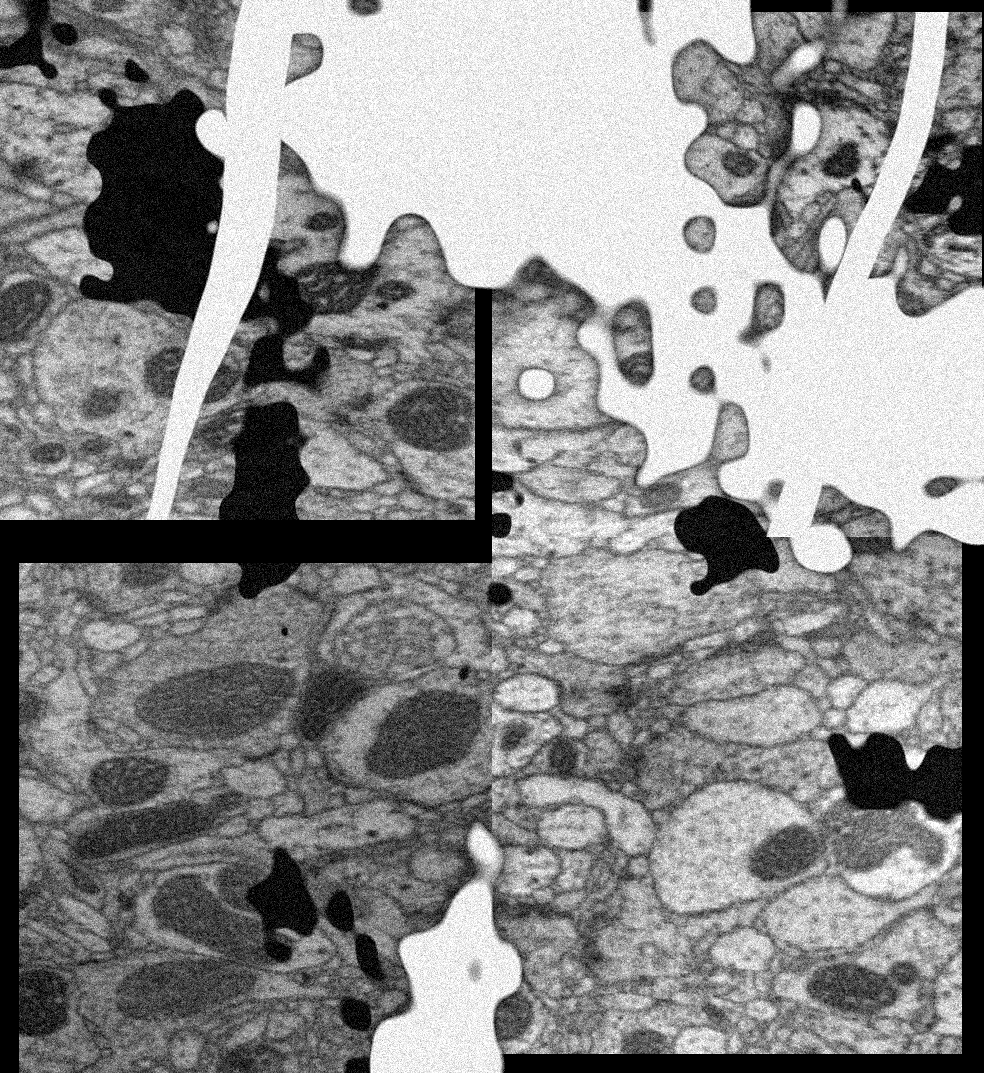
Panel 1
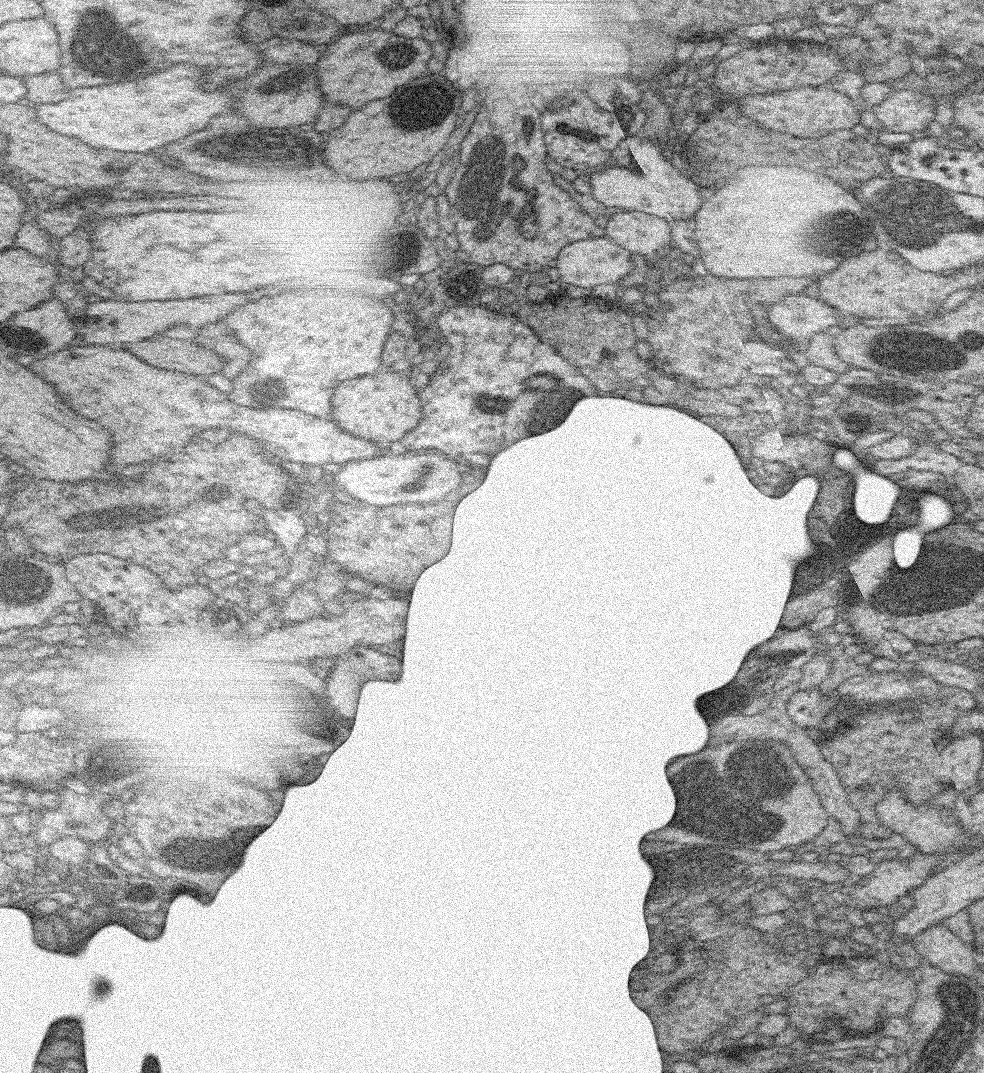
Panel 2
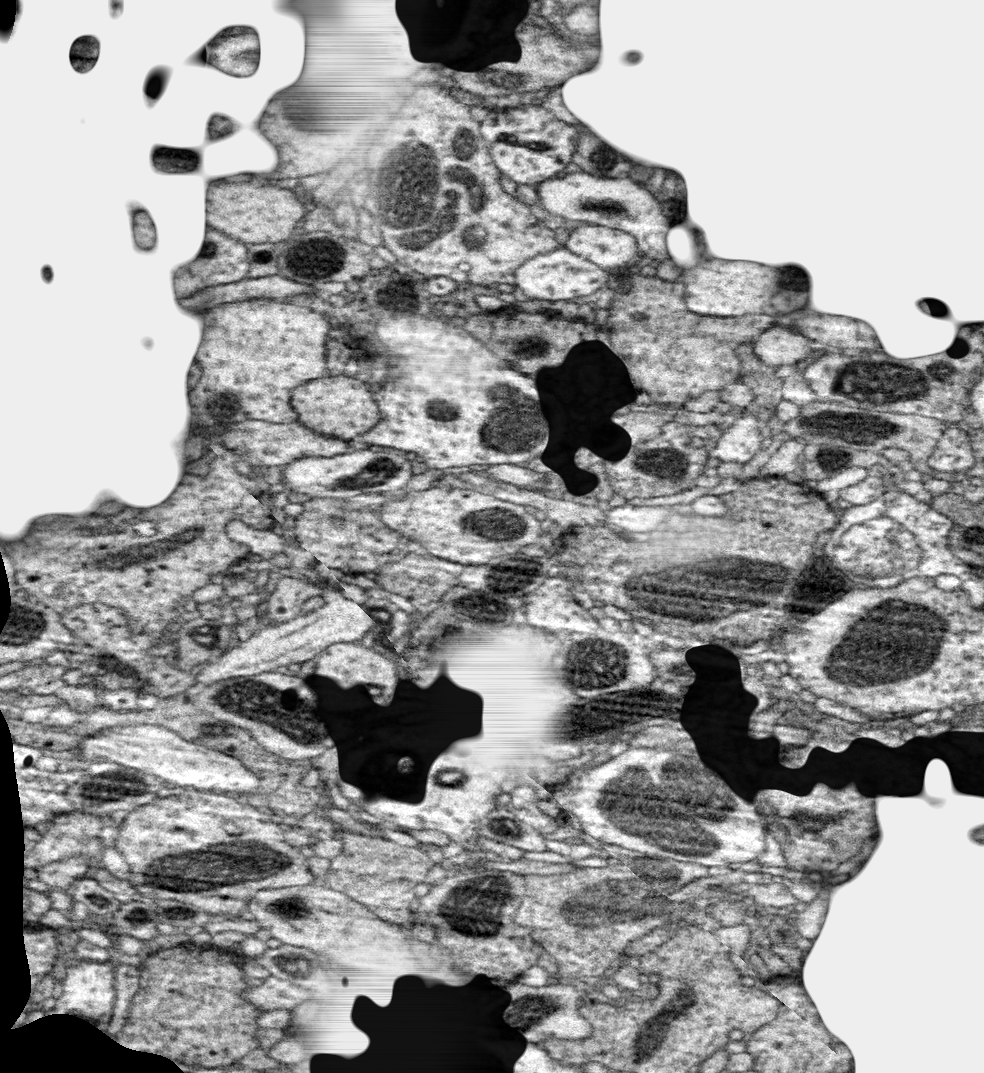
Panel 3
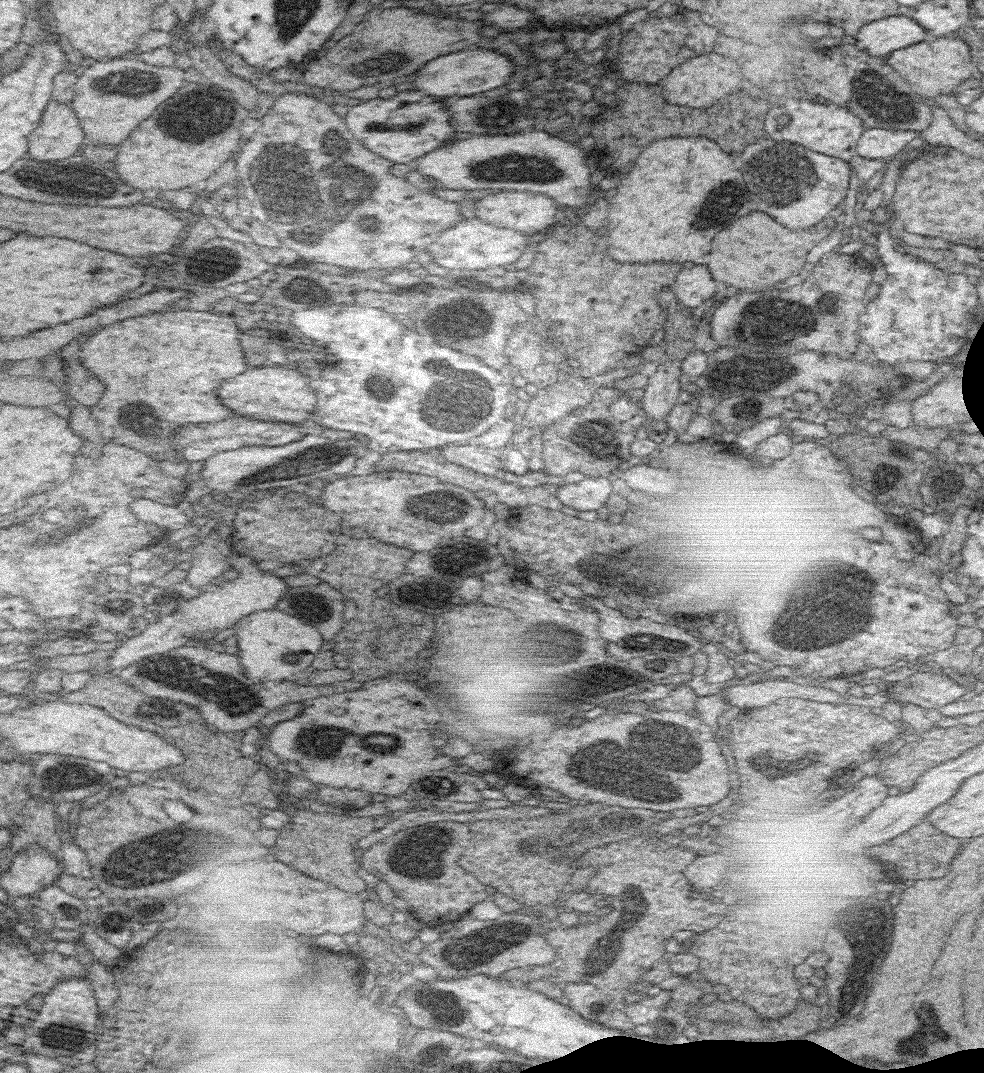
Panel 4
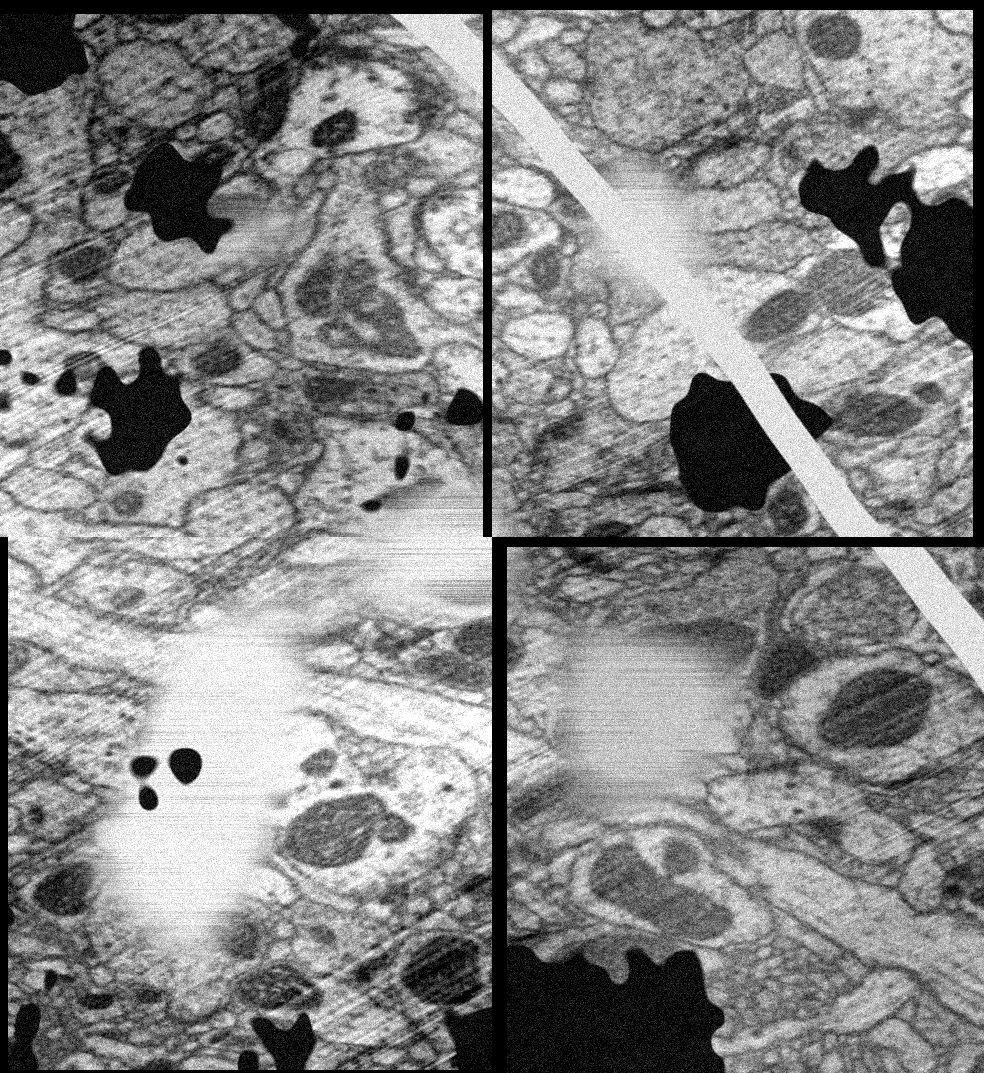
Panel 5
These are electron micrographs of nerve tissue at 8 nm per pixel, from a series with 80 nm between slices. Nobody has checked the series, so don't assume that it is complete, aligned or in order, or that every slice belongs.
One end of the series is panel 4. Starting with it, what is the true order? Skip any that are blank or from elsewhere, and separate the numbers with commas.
4, 3, 2, 1, 5

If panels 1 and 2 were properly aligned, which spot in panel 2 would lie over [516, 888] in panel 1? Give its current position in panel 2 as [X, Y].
[583, 280]

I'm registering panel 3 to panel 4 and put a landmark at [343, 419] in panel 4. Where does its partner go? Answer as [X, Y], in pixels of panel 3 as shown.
[398, 435]

